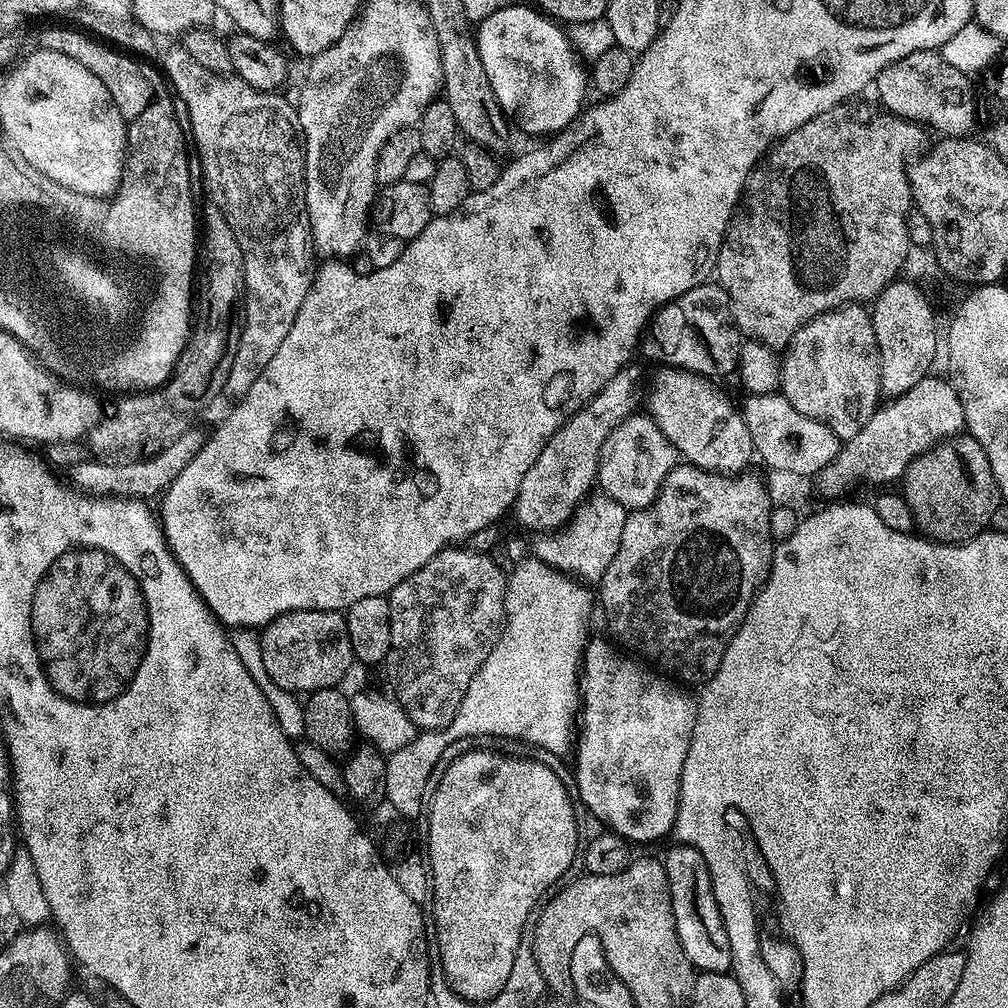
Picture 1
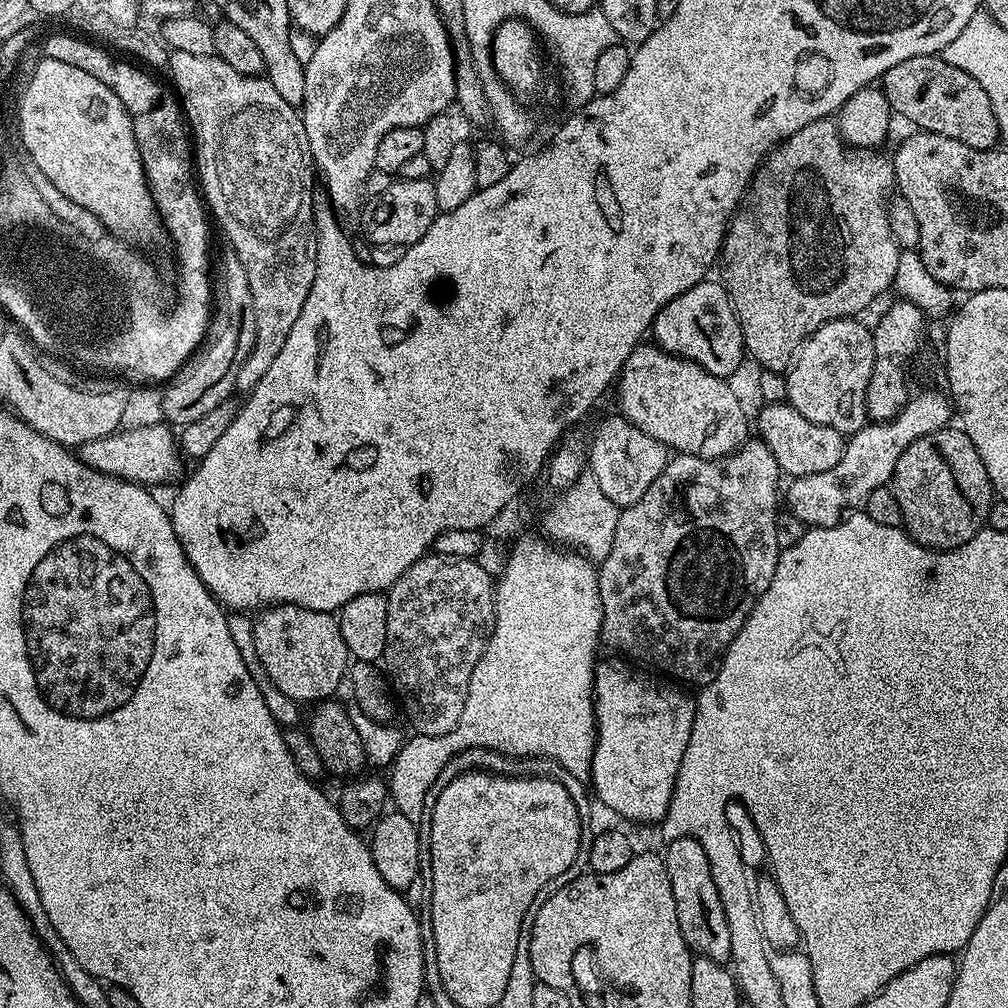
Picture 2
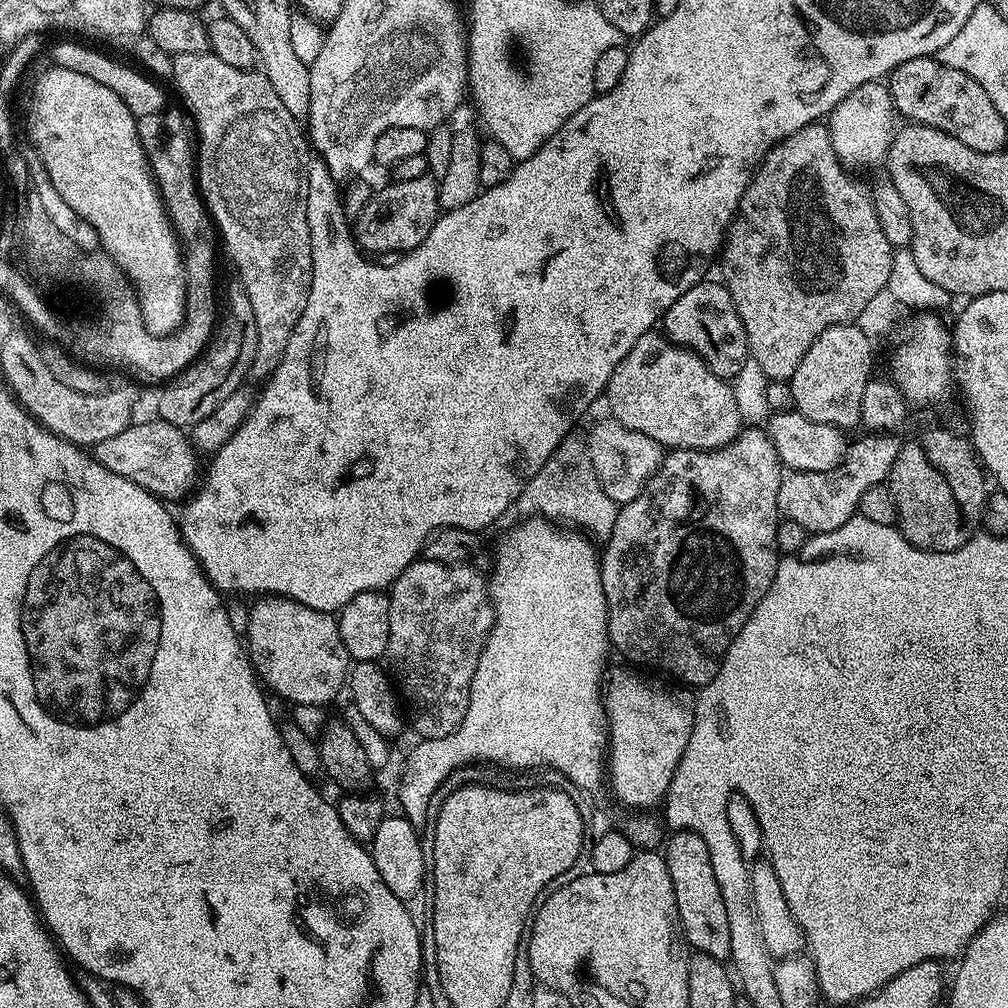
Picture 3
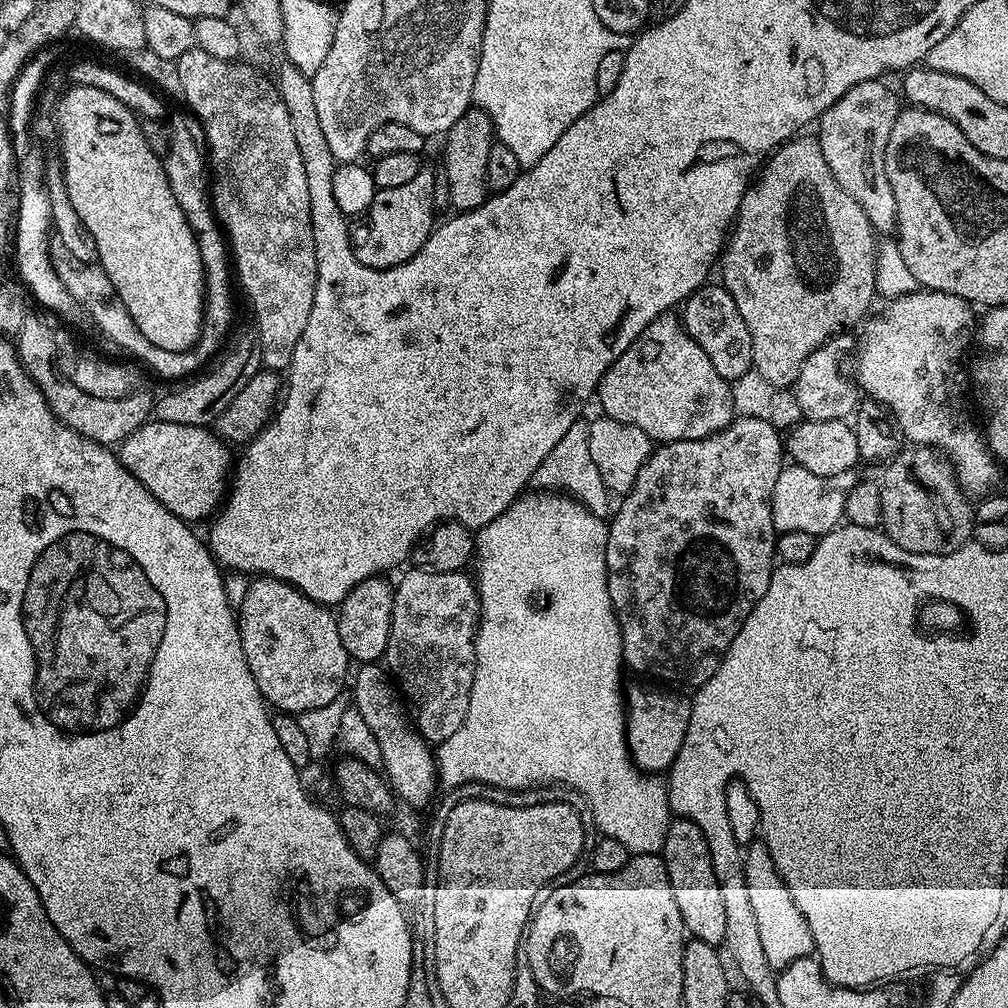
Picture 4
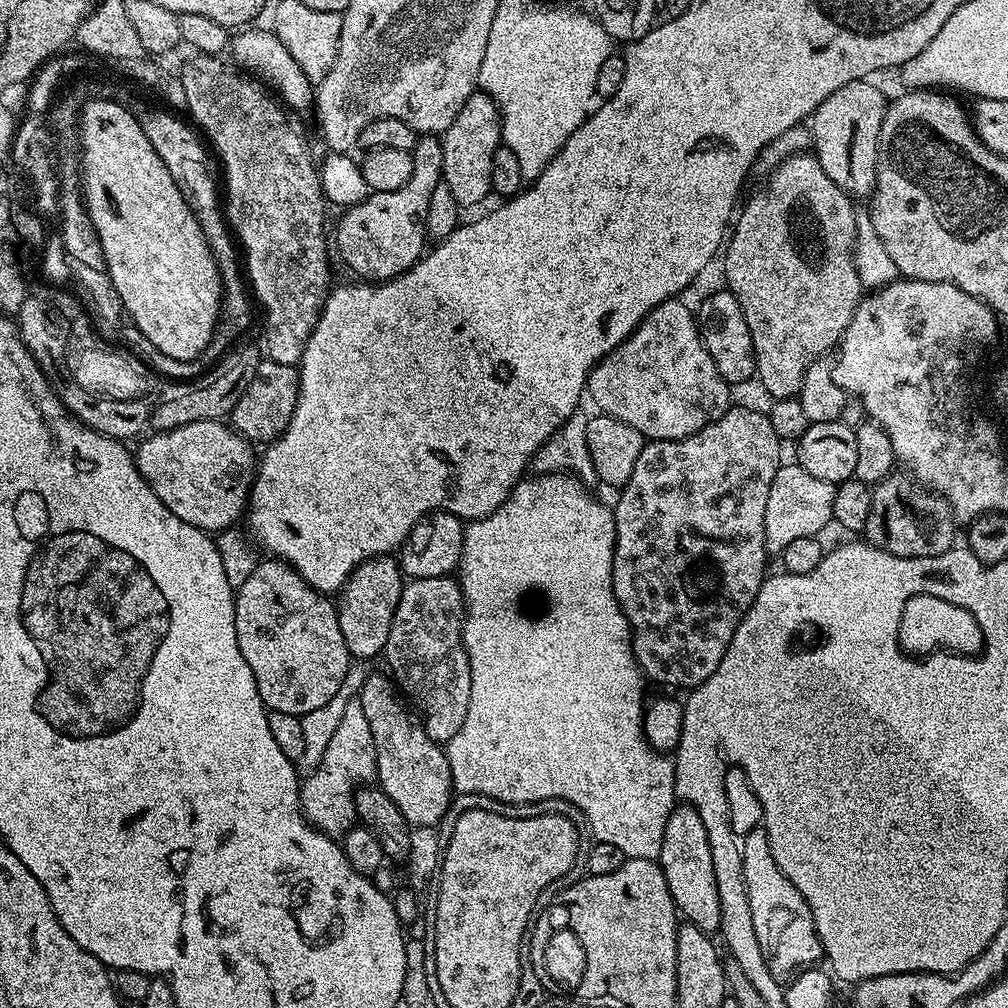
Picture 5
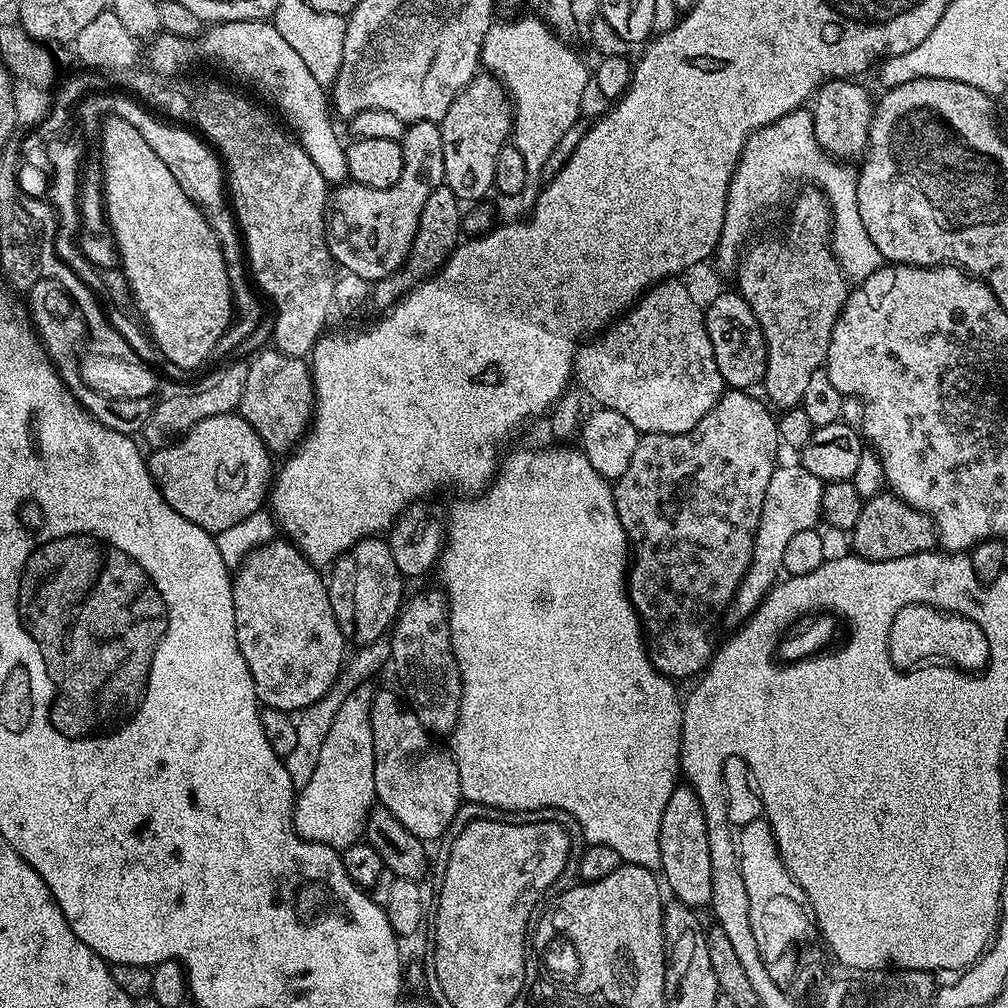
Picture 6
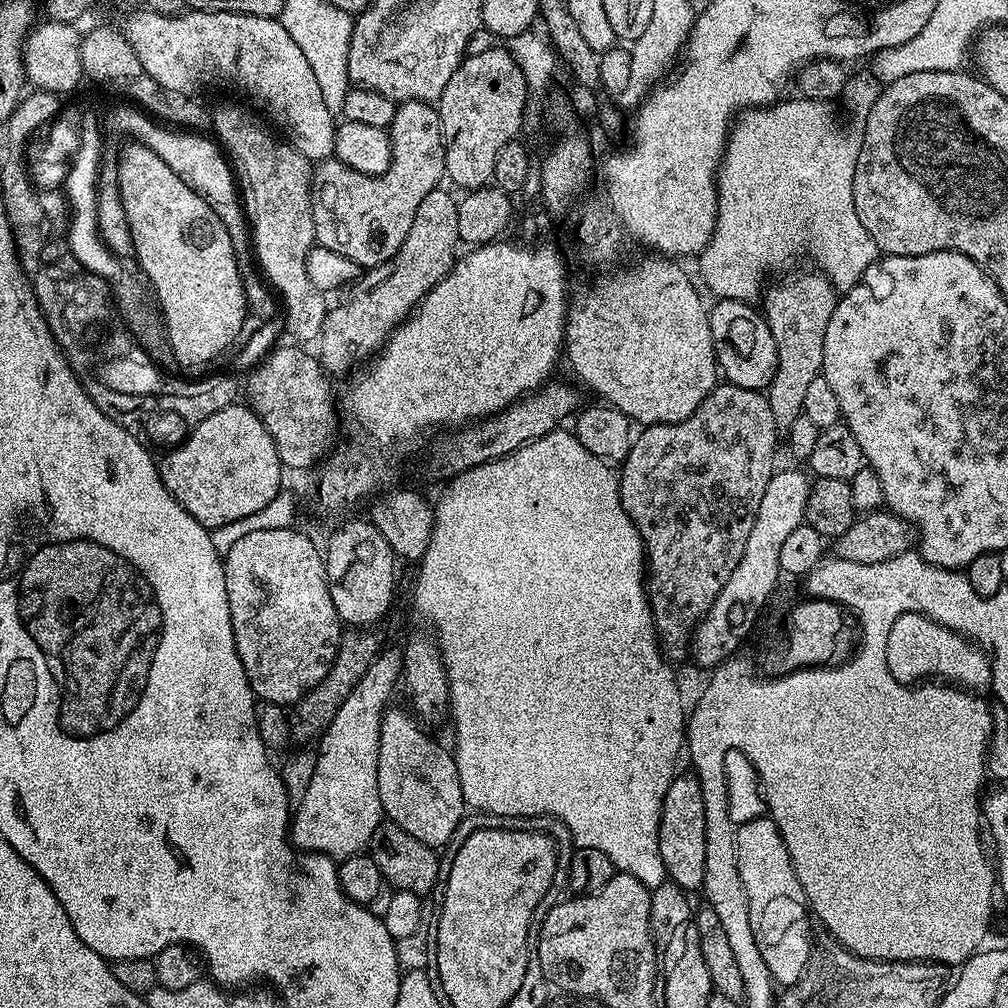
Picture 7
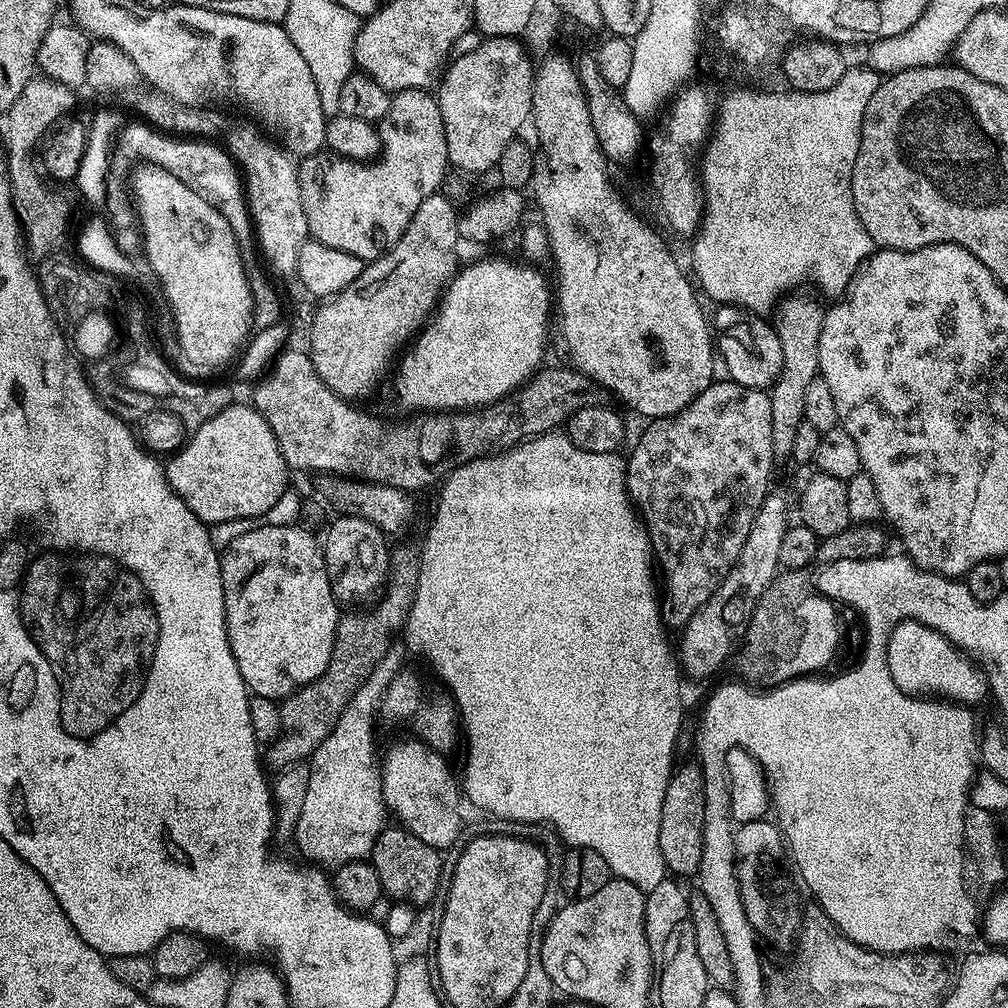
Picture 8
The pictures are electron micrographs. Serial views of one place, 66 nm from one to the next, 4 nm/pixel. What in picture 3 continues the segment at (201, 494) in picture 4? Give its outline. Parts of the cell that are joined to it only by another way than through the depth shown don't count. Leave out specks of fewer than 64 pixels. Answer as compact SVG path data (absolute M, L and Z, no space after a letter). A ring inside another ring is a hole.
M159 418L151 419L141 424L140 421L133 422L129 428L122 430L122 434L114 434L114 438L106 438L106 442L95 444L96 461L106 466L106 470L114 470L114 474L122 474L122 478L142 486L160 500L183 501L197 491L202 476L202 464L200 468L196 461L197 449L185 429L175 428L170 422Z

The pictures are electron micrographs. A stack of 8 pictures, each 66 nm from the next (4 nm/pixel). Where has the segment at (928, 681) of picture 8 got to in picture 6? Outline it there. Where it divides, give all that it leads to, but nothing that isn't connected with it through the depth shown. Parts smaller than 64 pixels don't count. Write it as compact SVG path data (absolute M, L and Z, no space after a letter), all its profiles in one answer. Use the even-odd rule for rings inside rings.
M911 604L898 610L891 623L887 650L890 660L901 670L911 670L934 659L945 660L961 671L976 674L991 661L989 639L976 622L928 604Z

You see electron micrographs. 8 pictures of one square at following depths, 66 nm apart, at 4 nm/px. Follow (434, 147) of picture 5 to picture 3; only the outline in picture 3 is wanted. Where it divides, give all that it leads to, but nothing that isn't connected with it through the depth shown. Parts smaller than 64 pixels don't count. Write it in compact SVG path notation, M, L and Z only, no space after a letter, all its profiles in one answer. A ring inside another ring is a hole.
M425 174L418 178L409 180L398 180L389 183L389 188L384 188L381 192L377 191L369 200L367 206L358 214L360 221L355 221L354 235L356 243L365 253L368 252L396 252L392 254L403 254L414 250L430 234L434 222L442 215L440 207L440 185L437 177Z

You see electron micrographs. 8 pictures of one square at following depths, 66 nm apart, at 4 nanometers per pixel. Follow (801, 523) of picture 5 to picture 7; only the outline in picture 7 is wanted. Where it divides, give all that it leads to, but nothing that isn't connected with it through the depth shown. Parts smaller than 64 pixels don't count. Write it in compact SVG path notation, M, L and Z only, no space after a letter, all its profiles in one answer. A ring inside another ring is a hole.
M792 468L785 472L773 471L766 486L766 494L762 494L758 518L754 518L750 538L746 538L746 550L742 550L742 558L738 558L734 574L730 574L726 586L722 586L718 598L714 598L710 610L690 637L690 660L698 667L712 670L725 660L735 657L739 653L736 651L740 643L751 634L764 603L771 598L776 588L776 579L781 579L778 554L782 554L782 545L793 530L798 530L798 526L805 523L807 500L812 490L809 477L805 476Z

